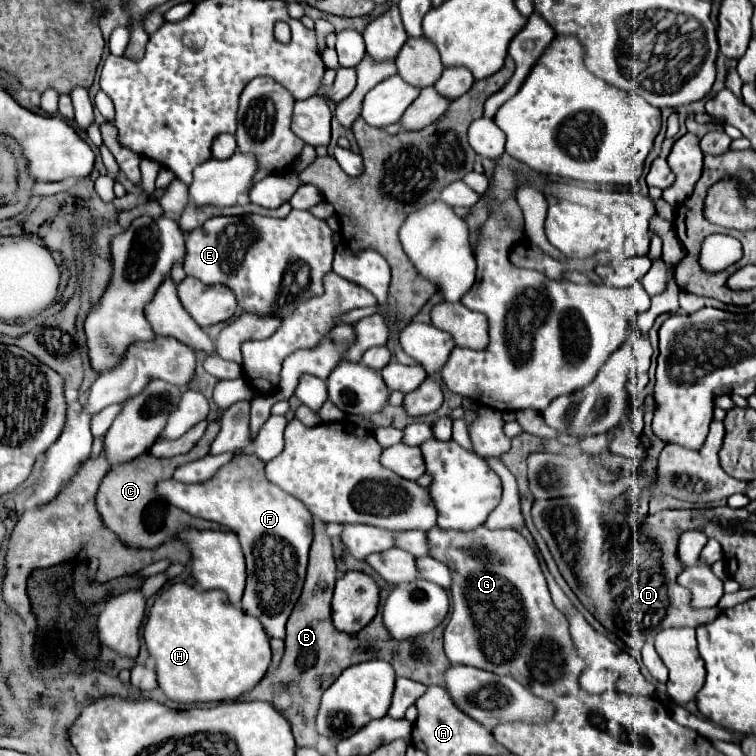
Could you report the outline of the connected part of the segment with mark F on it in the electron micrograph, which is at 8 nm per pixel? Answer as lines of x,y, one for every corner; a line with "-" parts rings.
254,452
236,456
204,482
182,484
176,480
164,480
156,484
156,496
190,516
222,524
238,536
248,574
242,610
258,618
268,636
284,638
286,620
302,592
308,550
312,544
314,522
304,504
286,492
280,492
280,488
266,480
264,462

